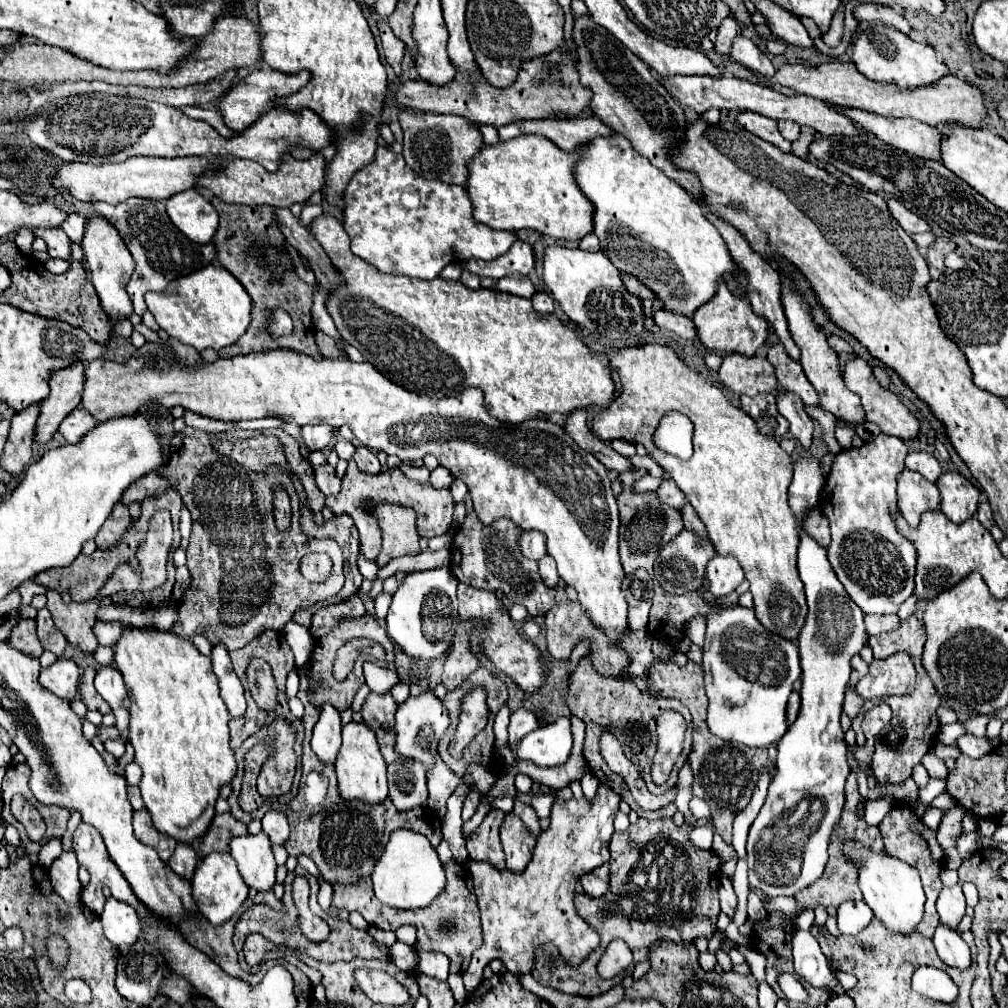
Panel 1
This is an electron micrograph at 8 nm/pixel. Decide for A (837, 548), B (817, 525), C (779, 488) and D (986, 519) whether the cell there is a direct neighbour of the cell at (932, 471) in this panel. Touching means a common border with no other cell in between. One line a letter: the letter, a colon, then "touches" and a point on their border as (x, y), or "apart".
A: touches (904, 458)
B: apart
C: apart
D: apart

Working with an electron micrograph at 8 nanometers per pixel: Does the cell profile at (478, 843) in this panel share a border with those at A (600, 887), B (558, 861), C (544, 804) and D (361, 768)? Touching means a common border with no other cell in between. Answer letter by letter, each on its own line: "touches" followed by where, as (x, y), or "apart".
A: apart
B: touches (488, 863)
C: apart
D: apart

